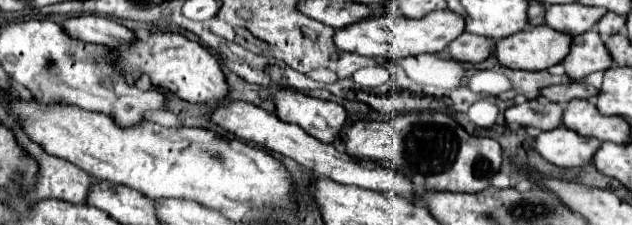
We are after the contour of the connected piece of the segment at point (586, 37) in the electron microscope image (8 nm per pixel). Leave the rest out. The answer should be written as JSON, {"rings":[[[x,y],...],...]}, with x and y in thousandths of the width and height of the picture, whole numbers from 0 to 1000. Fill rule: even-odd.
{"rings":[[[934,129],[924,156],[905,164],[902,227],[886,280],[902,351],[918,351],[930,324],[956,316],[956,298],[965,298],[968,253],[962,244],[962,218],[956,209],[949,156]]]}

